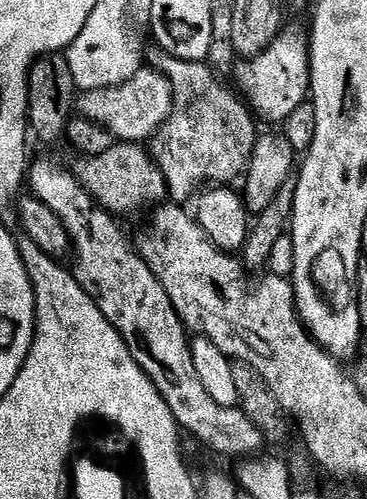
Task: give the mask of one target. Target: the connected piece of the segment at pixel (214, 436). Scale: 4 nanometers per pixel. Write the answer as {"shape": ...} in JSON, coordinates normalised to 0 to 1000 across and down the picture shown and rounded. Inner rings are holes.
{"shape":[[[101,321],[76,331],[74,337],[74,377],[87,391],[98,393],[106,405],[139,413],[150,429],[161,429],[161,445],[183,453],[188,487],[193,491],[193,543],[199,555],[226,573],[234,589],[270,613],[281,637],[313,653],[313,661],[335,677],[346,701],[357,701],[357,717],[411,758],[422,782],[455,806],[466,830],[482,842],[485,860],[518,866],[537,882],[550,882],[580,906],[594,906],[602,914],[657,914],[654,918],[689,918],[703,912],[711,896],[725,896],[722,872],[657,828],[654,816],[621,818],[597,814],[575,790],[553,776],[553,764],[542,760],[542,747],[531,743],[531,725],[520,719],[518,667],[510,663],[466,597],[455,597],[455,581],[433,573],[433,557],[411,549],[401,525],[373,503],[365,483],[341,475],[341,465],[327,457],[322,435],[305,425],[289,425],[272,409],[256,401],[253,391],[199,355],[196,343],[166,329],[153,329],[144,321]]]}

